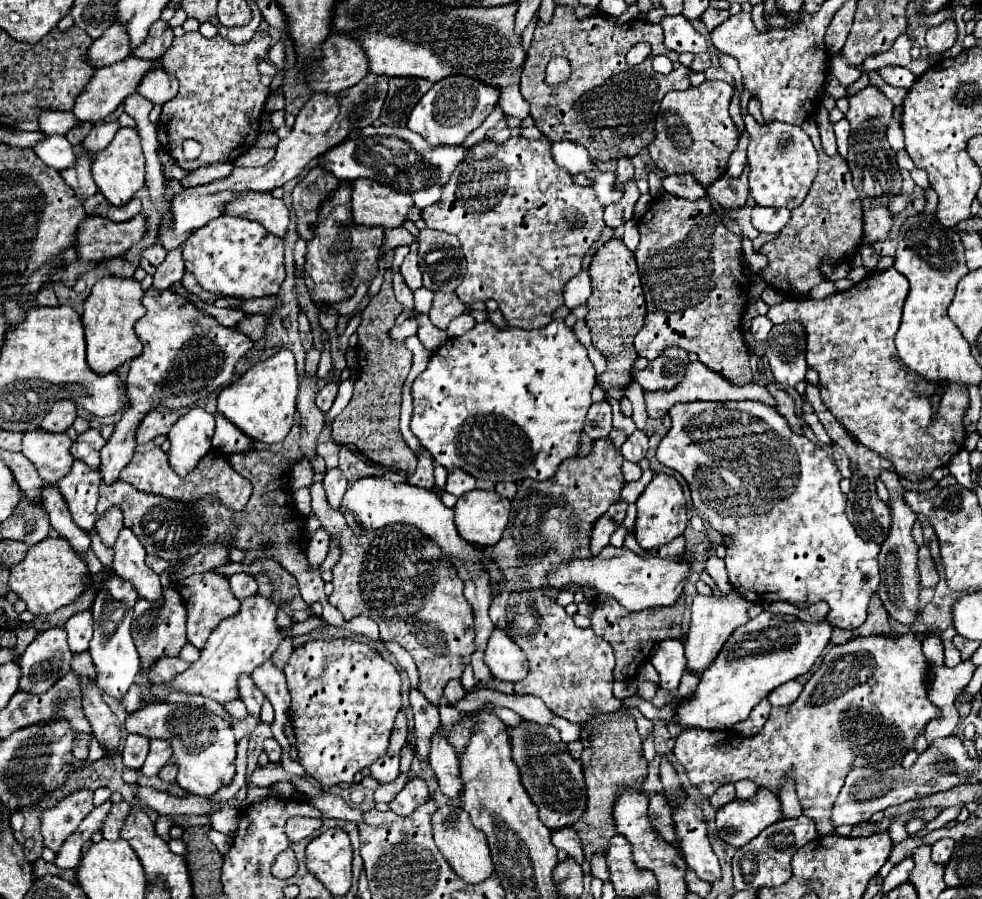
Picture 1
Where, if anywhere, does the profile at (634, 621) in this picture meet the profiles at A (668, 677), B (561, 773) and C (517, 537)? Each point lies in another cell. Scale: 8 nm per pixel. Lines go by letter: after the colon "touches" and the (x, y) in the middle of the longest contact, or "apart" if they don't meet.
A: touches (660, 642)
B: apart
C: touches (612, 650)

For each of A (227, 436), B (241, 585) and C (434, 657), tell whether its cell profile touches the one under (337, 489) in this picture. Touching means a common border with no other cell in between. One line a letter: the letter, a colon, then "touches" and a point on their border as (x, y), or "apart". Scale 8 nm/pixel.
A: apart
B: apart
C: touches (327, 499)

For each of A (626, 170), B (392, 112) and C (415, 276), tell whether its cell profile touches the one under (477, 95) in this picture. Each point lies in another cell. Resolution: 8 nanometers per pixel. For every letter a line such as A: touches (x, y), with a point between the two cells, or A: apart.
A: apart
B: touches (416, 104)
C: apart

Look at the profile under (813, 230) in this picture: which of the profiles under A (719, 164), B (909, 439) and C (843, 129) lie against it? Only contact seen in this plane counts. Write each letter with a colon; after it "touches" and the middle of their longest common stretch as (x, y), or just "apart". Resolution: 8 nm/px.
A: apart
B: touches (794, 297)
C: touches (841, 156)

